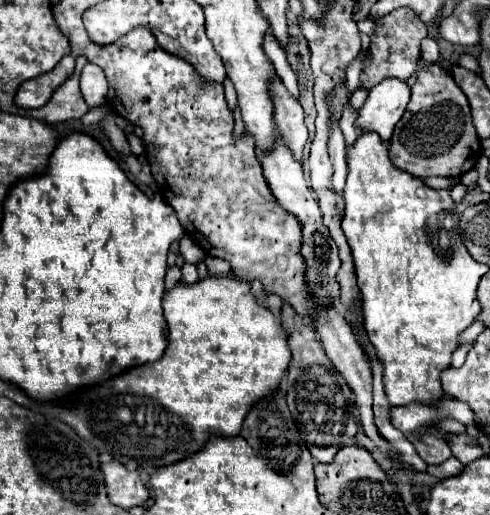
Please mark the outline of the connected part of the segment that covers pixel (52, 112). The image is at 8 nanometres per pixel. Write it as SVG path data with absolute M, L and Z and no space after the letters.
M77 56L73 78L65 80L65 92L55 92L47 106L35 110L35 118L43 122L65 122L71 118L81 118L89 110L79 90L79 74L85 64L85 56Z

